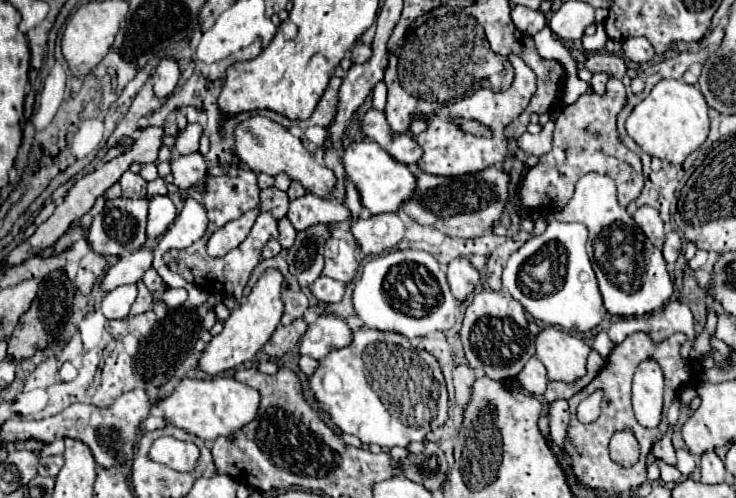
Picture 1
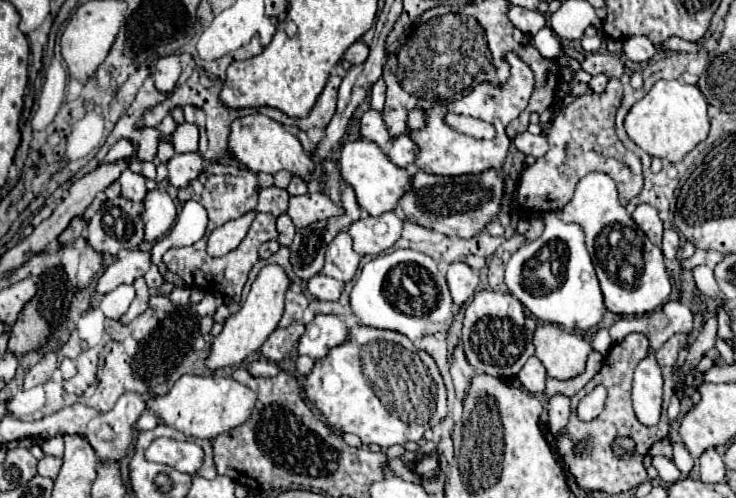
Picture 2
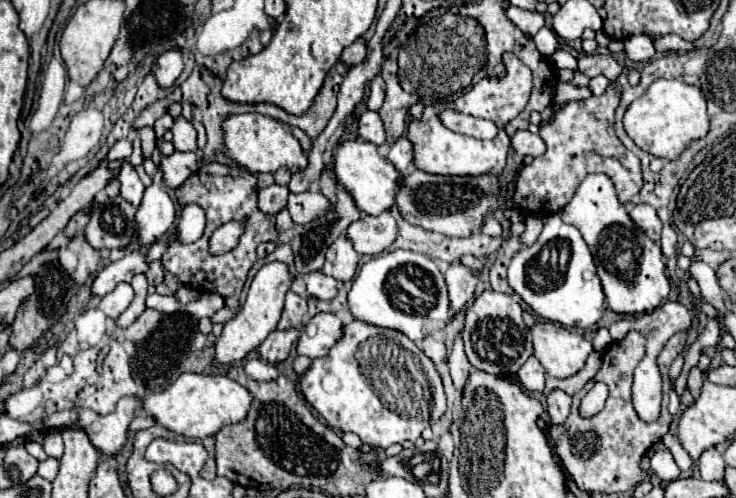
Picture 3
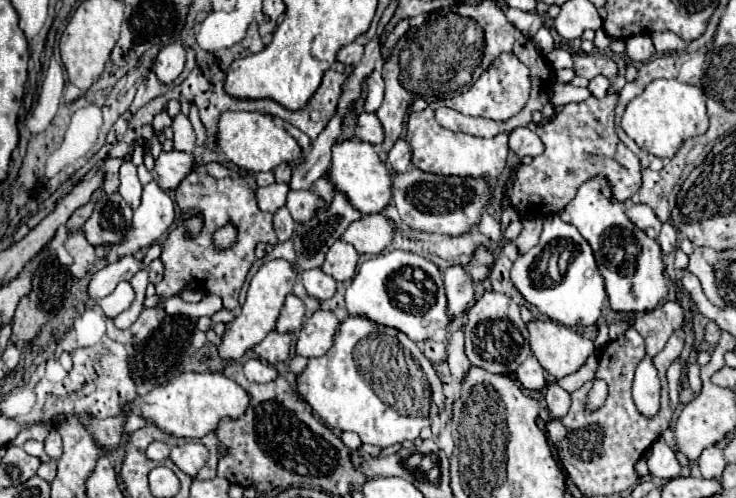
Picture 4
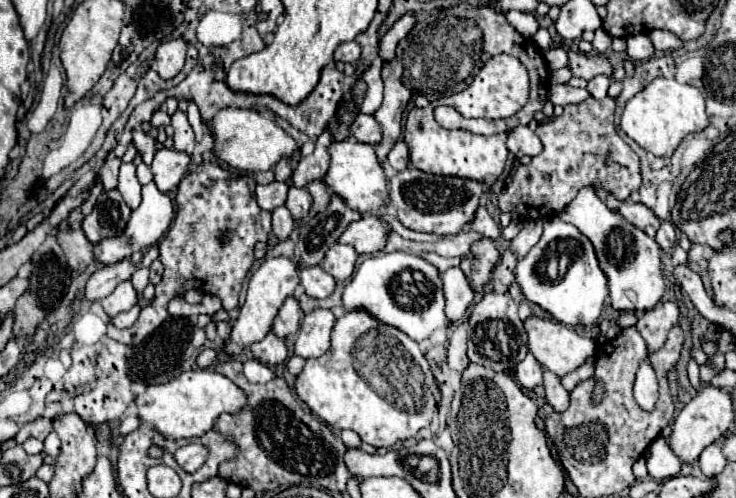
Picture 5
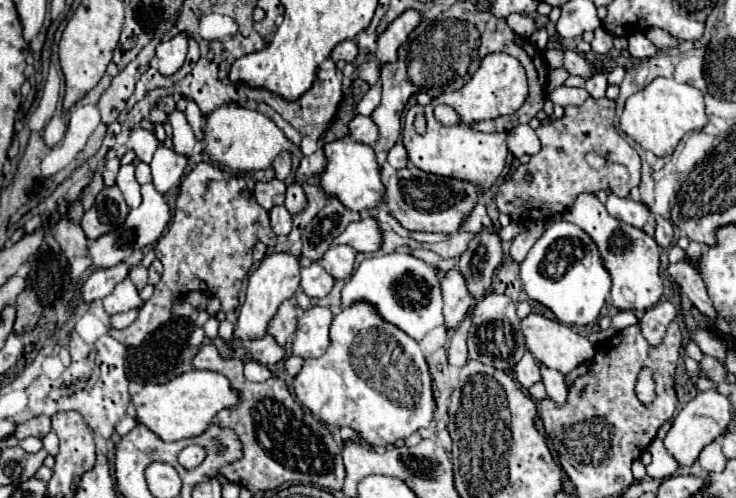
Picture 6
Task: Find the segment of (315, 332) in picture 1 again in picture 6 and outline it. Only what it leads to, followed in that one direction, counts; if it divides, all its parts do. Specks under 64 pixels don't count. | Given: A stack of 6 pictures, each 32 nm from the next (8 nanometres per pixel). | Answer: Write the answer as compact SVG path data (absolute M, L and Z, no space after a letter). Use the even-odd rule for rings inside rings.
M312 306L308 310L302 310L298 316L298 326L294 332L294 340L292 340L292 354L300 356L300 358L318 358L326 352L330 338L328 338L328 328L330 328L330 320L332 320L332 312L328 308L322 306Z

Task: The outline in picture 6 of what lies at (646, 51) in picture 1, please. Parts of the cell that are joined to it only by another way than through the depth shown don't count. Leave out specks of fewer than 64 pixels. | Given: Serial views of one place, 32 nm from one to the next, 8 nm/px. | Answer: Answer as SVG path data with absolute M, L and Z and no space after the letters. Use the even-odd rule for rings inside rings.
M634 34L628 38L628 52L634 56L634 58L650 58L654 54L658 54L658 48L644 36L644 34Z

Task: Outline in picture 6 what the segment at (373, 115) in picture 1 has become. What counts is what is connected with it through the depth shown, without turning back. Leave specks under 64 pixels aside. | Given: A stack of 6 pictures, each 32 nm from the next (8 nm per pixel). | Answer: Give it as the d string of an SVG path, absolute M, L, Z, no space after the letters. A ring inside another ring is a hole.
M354 116L348 122L348 132L350 138L354 138L360 144L374 144L378 140L378 128L374 128L374 122L370 116Z

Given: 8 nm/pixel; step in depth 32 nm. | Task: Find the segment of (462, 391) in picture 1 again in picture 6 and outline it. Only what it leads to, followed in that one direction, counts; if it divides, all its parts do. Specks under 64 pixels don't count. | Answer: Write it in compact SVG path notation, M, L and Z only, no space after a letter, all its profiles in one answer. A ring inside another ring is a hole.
M468 310L466 318L462 320L462 324L454 330L452 338L450 338L450 348L448 348L448 362L462 366L468 360L468 346L466 346L466 336L468 336L468 328L472 324L472 310Z

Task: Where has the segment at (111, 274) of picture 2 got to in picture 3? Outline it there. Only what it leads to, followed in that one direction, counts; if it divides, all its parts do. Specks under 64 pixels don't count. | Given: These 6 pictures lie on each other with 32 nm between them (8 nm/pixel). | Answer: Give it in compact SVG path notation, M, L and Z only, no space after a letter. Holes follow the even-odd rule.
M128 252L126 256L122 256L120 260L108 264L106 268L102 268L90 290L92 290L92 296L106 296L110 294L120 282L130 282L134 278L134 274L140 274L140 272L146 272L148 270L148 262L146 262L146 256L140 254L140 252Z

